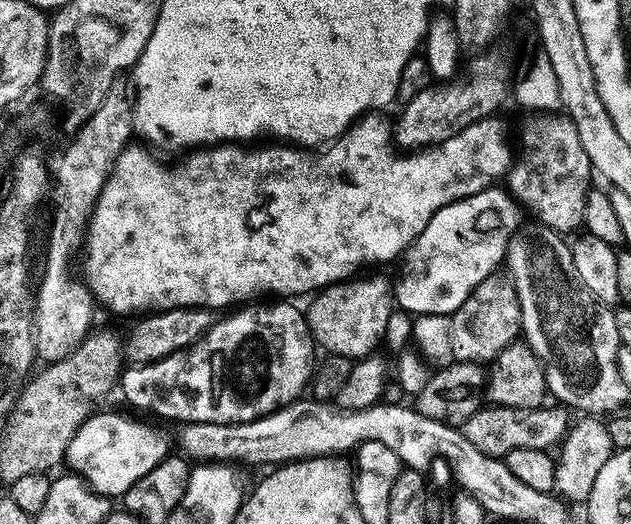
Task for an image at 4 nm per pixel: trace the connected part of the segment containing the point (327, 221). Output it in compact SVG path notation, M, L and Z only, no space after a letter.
M367 114L361 120L354 121L346 133L325 149L327 152L319 160L310 156L314 154L301 147L287 146L282 142L270 142L267 148L243 146L238 142L202 146L197 150L187 151L183 155L187 156L179 164L165 164L164 161L157 160L153 156L155 153L141 143L138 143L139 145L131 143L123 147L116 158L113 170L110 171L110 176L100 190L98 201L94 204L94 212L90 216L89 224L86 225L84 237L86 257L82 260L82 272L80 271L86 289L90 291L93 299L101 307L103 304L108 311L138 312L134 314L146 314L151 310L163 308L219 310L218 308L228 305L232 300L240 300L244 296L257 297L254 296L257 292L278 292L274 294L282 298L298 298L294 296L302 296L305 292L314 294L328 285L353 277L355 275L353 272L357 268L364 267L365 264L386 264L394 259L397 261L424 230L424 226L428 226L428 221L431 220L432 214L436 214L436 210L444 210L444 206L452 202L463 200L472 194L480 194L480 190L501 181L511 168L512 157L510 158L510 148L506 145L506 128L498 121L497 115L464 126L444 142L432 144L429 148L421 150L410 150L405 154L396 150L392 143L391 121L386 121L382 116L385 115Z

